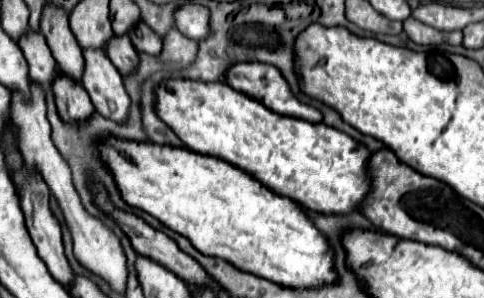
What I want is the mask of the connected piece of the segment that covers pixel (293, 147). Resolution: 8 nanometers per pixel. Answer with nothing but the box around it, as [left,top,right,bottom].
[153,78,371,214]

